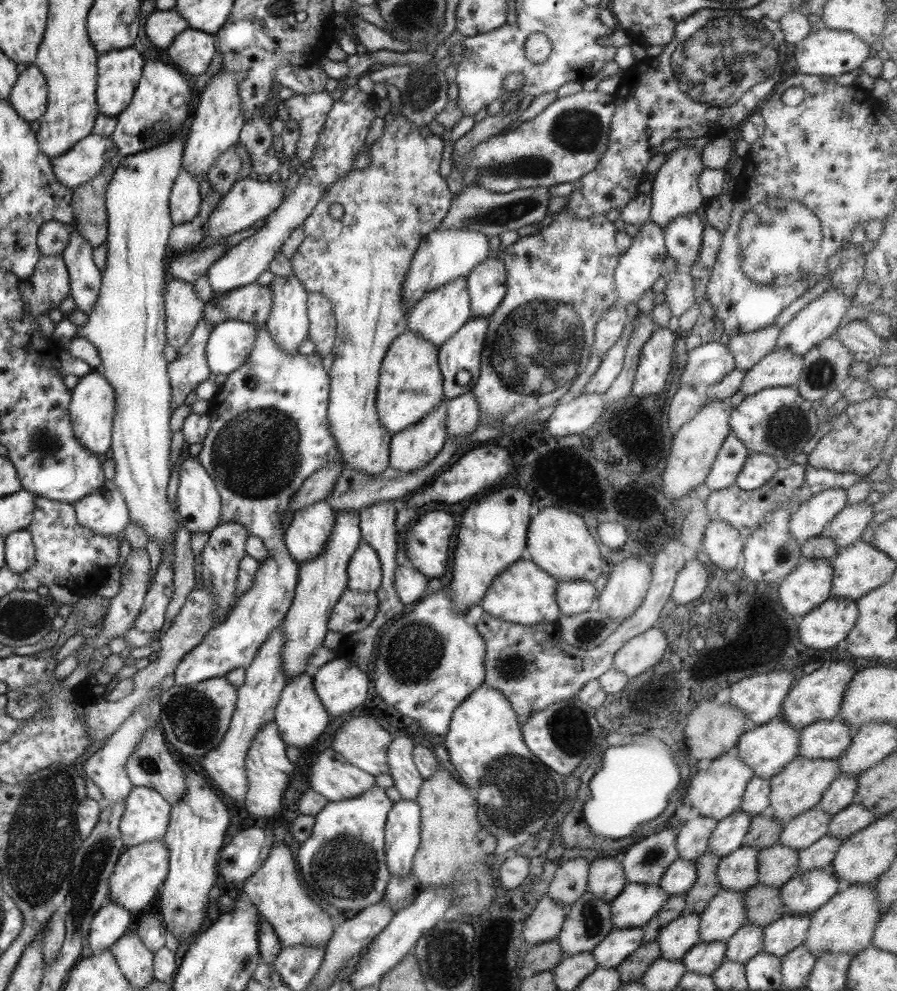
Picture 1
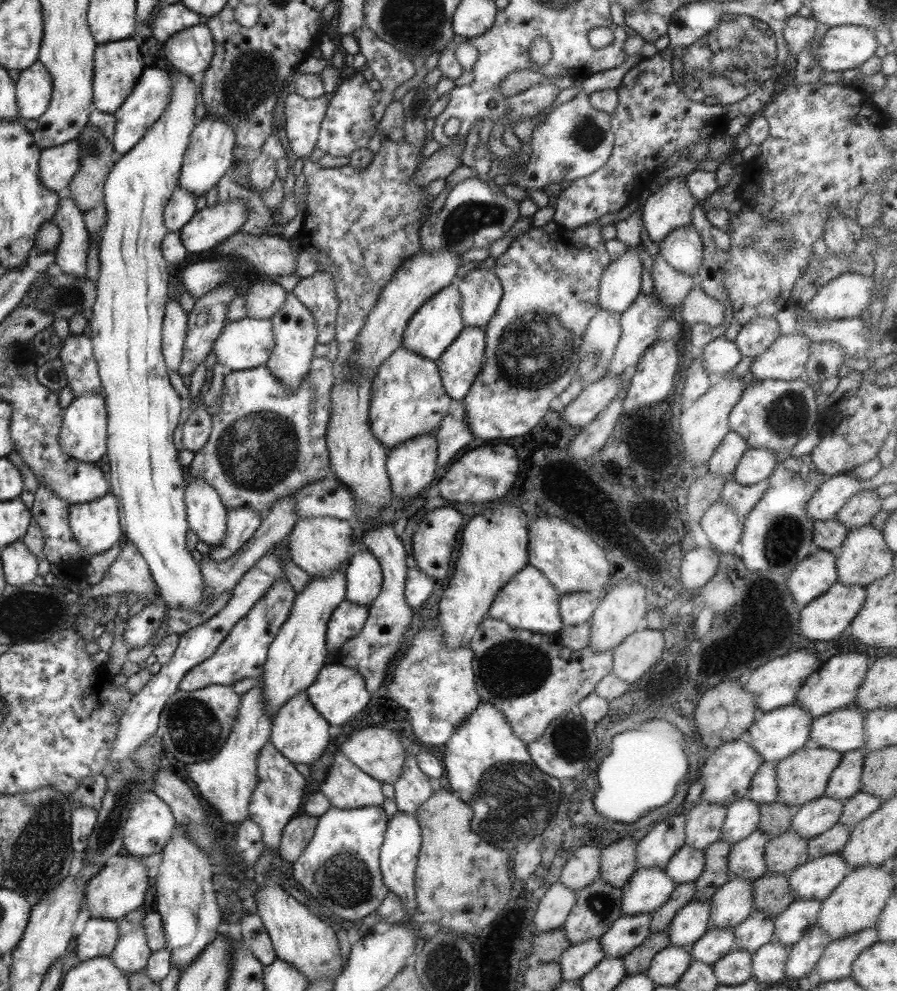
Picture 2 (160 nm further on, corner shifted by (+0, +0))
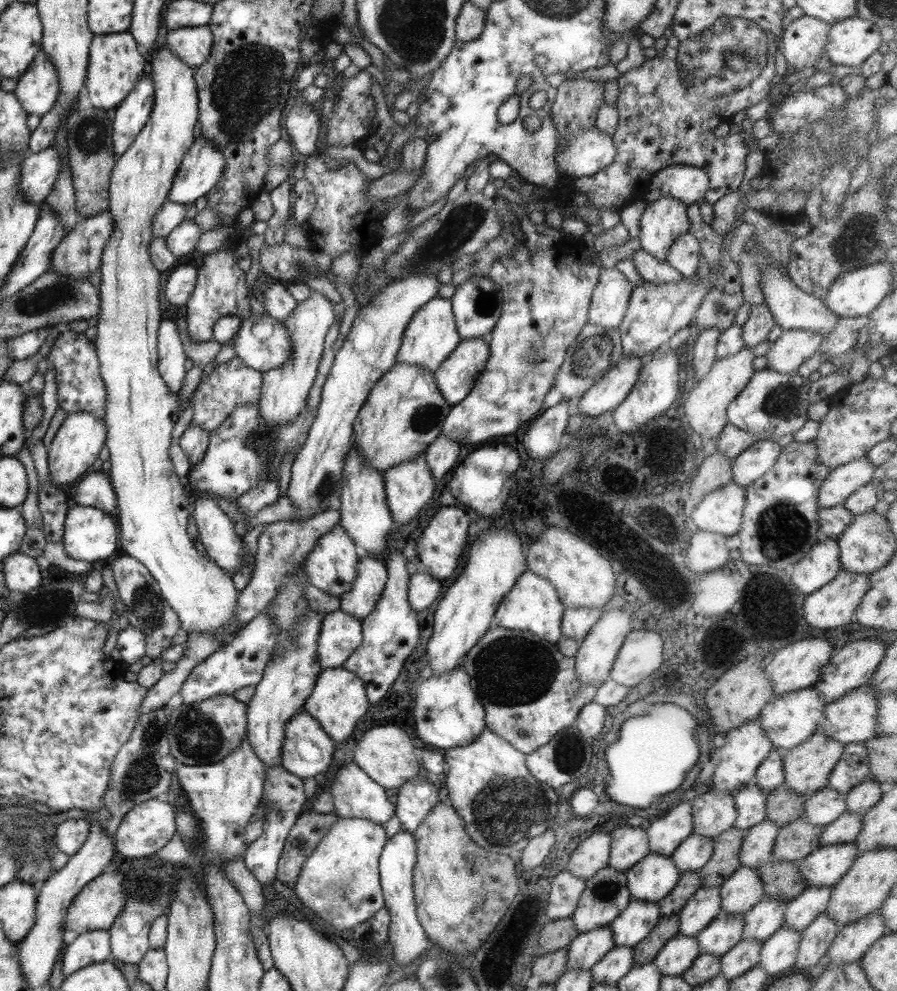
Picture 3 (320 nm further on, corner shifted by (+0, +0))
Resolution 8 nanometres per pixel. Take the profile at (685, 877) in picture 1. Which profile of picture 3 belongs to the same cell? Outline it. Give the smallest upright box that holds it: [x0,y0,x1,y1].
[671,832,712,872]

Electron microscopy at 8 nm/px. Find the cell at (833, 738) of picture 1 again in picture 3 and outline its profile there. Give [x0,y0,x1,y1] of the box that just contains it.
[819,684,877,745]

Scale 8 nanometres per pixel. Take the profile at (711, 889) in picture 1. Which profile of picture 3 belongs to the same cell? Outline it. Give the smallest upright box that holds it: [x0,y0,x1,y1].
[698,826,748,887]

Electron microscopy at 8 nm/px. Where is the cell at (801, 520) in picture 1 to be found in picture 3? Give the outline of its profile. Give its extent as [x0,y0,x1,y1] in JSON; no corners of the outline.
[817,455,874,507]

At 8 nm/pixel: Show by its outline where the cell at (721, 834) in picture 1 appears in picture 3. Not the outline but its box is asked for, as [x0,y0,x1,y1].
[732,781,766,830]

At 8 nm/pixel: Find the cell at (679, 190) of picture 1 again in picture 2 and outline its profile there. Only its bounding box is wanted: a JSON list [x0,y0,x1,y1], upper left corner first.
[641,176,696,242]

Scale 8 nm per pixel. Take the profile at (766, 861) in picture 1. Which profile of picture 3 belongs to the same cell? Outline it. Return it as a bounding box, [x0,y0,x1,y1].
[771,817,824,862]

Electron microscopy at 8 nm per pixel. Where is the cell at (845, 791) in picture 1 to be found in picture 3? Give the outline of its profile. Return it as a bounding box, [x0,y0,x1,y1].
[825,743,869,795]

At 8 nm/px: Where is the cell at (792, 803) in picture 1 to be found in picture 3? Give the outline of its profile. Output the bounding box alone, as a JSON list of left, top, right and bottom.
[782,730,844,796]

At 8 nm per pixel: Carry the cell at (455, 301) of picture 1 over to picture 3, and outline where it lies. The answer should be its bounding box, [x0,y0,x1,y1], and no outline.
[395,296,460,374]

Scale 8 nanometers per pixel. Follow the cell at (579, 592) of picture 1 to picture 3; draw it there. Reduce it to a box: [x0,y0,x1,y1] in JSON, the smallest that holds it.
[560,608,603,643]

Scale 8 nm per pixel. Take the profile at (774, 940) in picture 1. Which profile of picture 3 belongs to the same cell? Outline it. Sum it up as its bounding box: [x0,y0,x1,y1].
[783,886,832,932]

